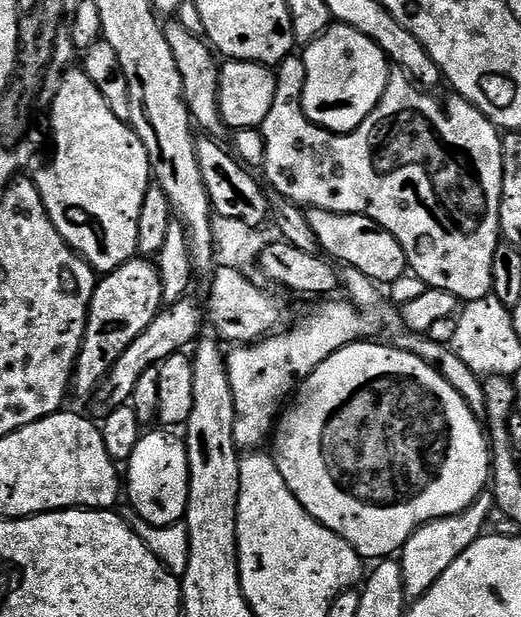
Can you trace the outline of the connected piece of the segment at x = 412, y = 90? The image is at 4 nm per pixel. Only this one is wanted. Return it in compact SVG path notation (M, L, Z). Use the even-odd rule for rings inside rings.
M290 54L288 58L276 65L277 89L275 90L275 102L271 102L271 110L267 118L260 126L261 137L265 139L265 162L263 165L264 179L268 187L279 190L294 204L308 206L309 208L322 208L328 212L342 212L343 214L363 214L379 225L383 230L395 234L395 242L403 246L403 254L408 271L412 275L423 278L426 288L438 288L447 290L447 294L457 297L458 301L468 302L481 299L490 295L493 291L493 275L491 274L491 262L495 258L495 250L501 236L501 183L503 182L503 150L501 142L502 133L497 125L491 123L474 104L461 99L460 96L450 95L445 108L433 97L434 93L422 90L414 81L410 80L404 72L397 70L390 75L387 82L387 90L383 90L383 98L379 106L368 118L360 124L354 132L328 132L326 128L320 128L307 118L307 114L301 105L301 95L305 89L305 61L300 55Z

